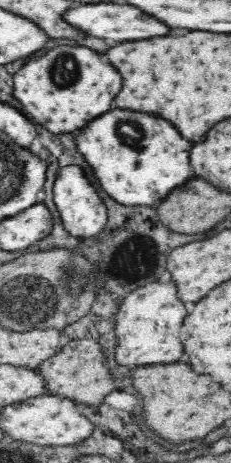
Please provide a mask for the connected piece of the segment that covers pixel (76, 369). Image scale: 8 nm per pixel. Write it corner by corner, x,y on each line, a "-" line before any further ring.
92,338
80,339
80,341
70,341
62,344
62,349
43,361
35,372
42,376
44,381
44,393
52,395
62,395
66,399
73,401
78,406
98,405
102,399
114,391
114,381
104,363
100,361
100,349
98,343
92,341

